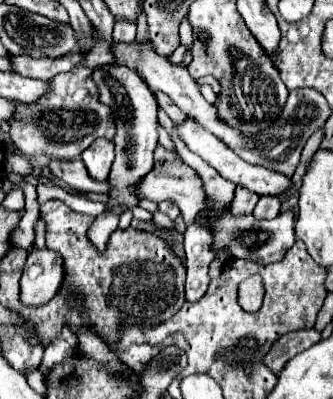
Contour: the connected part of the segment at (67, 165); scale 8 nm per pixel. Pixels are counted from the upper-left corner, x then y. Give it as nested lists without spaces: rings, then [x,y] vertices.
[[[80,158],[76,160],[52,160],[48,164],[50,172],[66,182],[70,188],[75,188],[84,192],[92,192],[97,194],[106,194],[110,188],[110,182],[97,182],[94,179],[90,178],[90,174],[86,172],[84,164]]]

